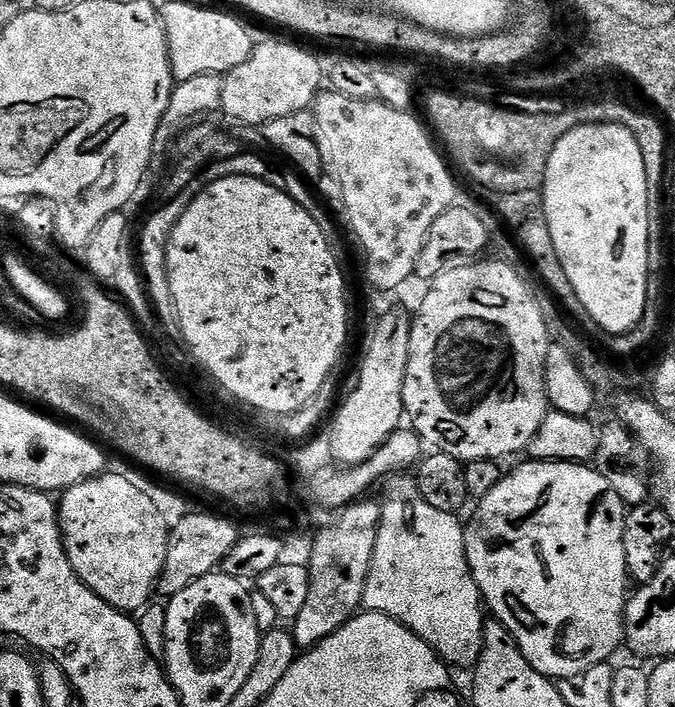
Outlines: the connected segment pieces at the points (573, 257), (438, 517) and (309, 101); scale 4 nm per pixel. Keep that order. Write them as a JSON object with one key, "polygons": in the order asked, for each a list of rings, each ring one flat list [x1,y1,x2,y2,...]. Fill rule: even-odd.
{"polygons":[[[579,124,577,128,565,134,554,146,546,166,542,195,546,210,546,222,550,226,550,238,554,238,554,250,558,250,562,270,566,270,566,278,570,278,570,286,574,286,574,290,578,294,578,302,582,302,585,317,589,321,592,319,602,331,609,332,609,337,612,338,635,329,642,320,645,310,650,307,650,300,648,300,648,288,650,289,648,274,650,209,648,209,648,203,650,203,650,197,646,182,646,162,642,162,642,150,638,146,638,138,634,138,634,134,629,128,621,124]],[[396,478,389,484,392,485,385,490,384,500,380,504,380,528,376,532,374,554,364,587,363,607,369,612,386,614,406,625,449,665,475,665,480,658,486,608,466,562,464,524,461,517,455,512,437,510,430,506,430,502,421,500,415,479]],[[264,40,255,45,250,54,250,58,246,58,246,62,242,62,242,66,234,66,234,70,223,73,222,79,224,85,222,86,222,102,220,103,220,112,223,115,228,115,230,119,237,120,240,124,258,124,258,126,265,126,271,123,272,120,286,118,287,115,294,115,296,111,302,111,304,109,311,109,316,103,316,98,324,84,324,66,322,66,315,54,307,52,304,48,299,48,296,44,287,44,284,40]]]}

